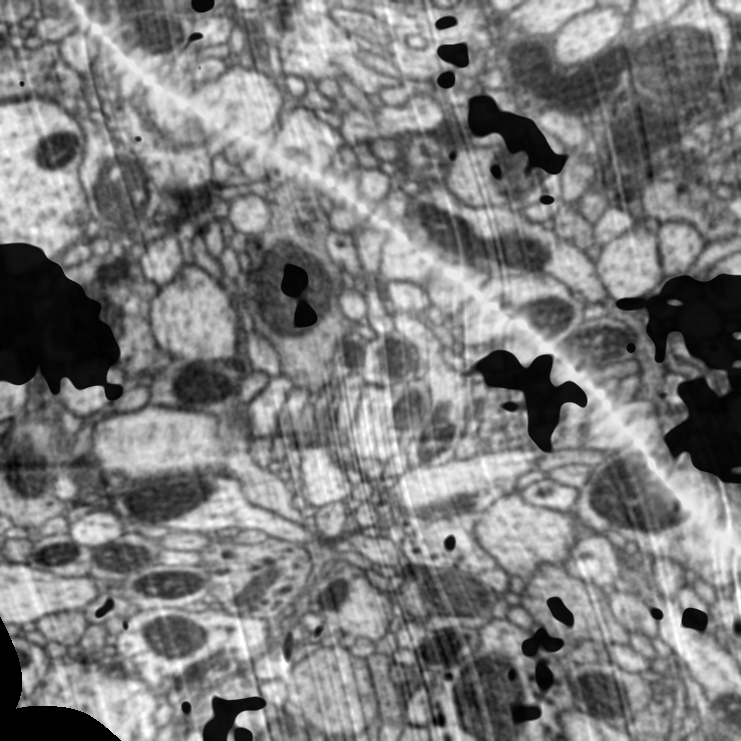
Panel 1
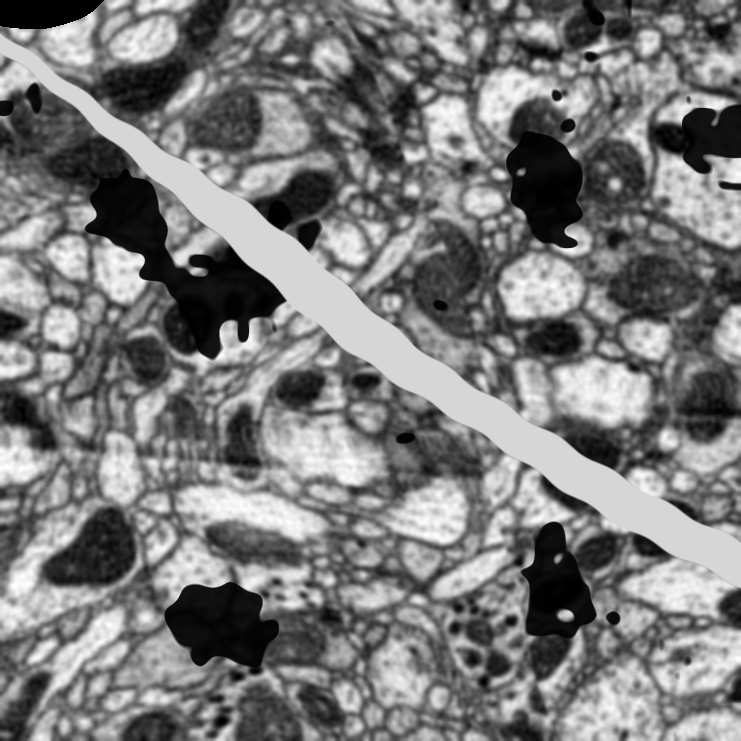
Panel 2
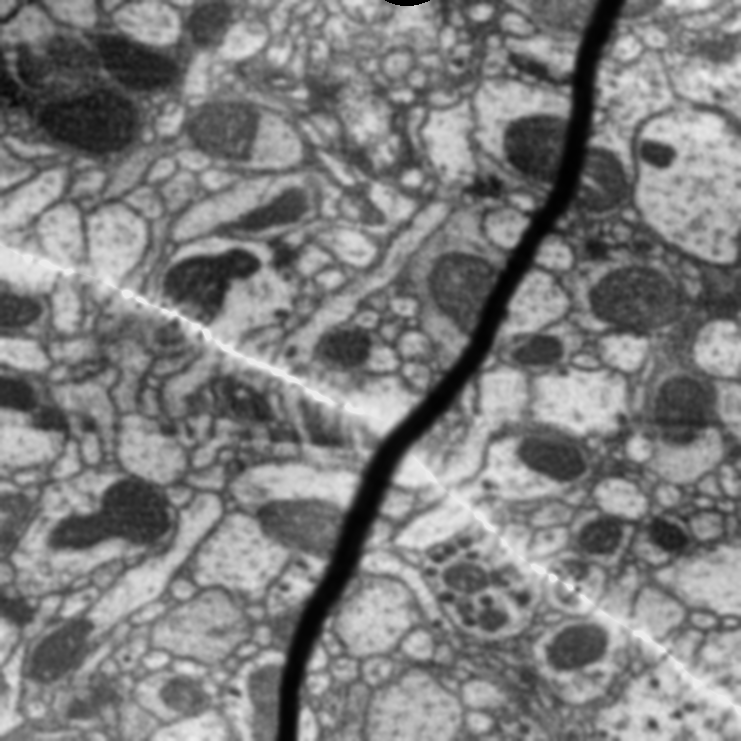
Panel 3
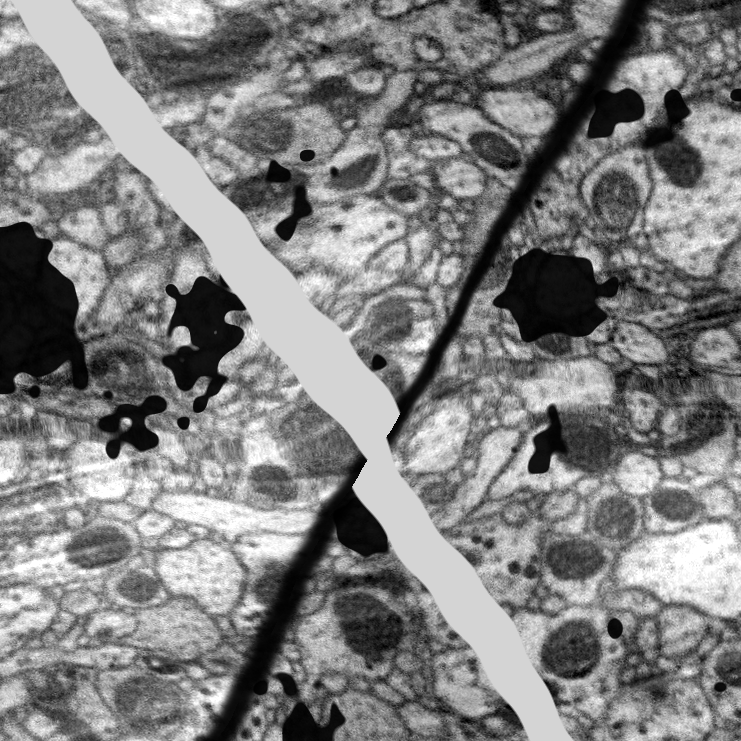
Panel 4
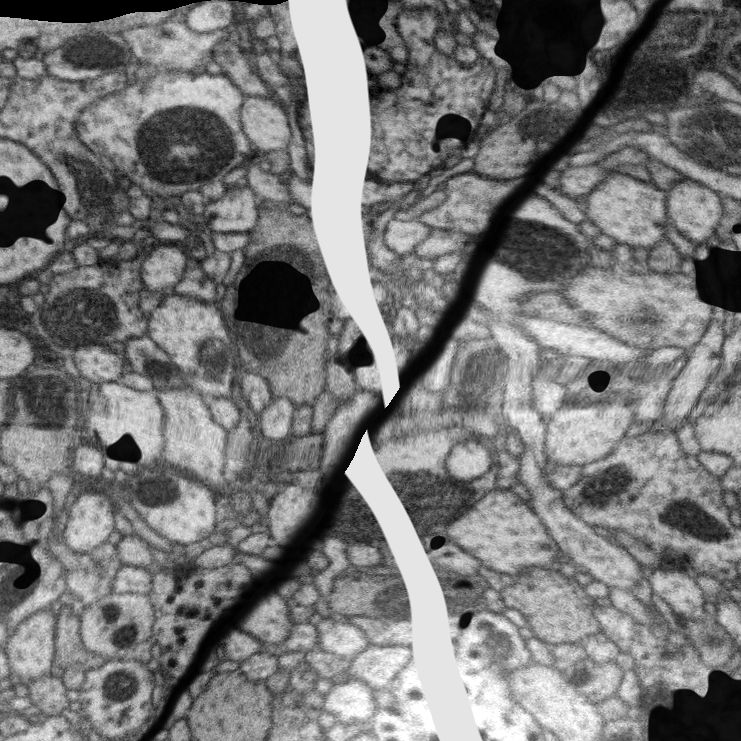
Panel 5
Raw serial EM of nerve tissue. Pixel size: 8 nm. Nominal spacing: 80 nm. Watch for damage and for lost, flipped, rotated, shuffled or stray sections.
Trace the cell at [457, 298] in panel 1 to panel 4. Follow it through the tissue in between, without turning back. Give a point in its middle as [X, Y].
[254, 339]

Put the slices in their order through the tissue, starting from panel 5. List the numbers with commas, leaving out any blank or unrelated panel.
5, 3, 2, 1, 4

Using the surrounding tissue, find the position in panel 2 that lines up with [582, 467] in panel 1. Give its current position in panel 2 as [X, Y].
[137, 515]

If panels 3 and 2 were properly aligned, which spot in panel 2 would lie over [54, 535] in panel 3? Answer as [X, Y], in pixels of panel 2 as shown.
[31, 572]

